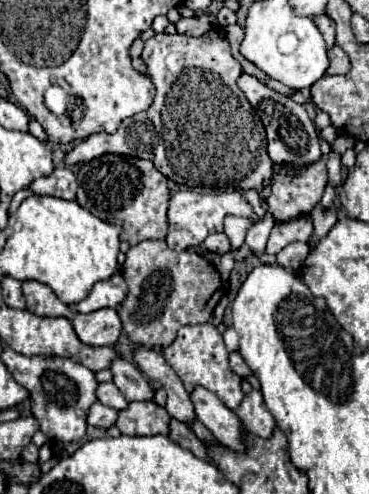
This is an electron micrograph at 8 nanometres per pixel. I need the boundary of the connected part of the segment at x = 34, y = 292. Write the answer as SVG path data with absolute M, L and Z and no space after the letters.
M35 280L23 282L23 296L27 302L27 310L37 316L49 316L49 318L55 318L55 316L71 318L73 316L73 310L67 304L63 304L53 294L53 290L43 282L35 282Z

